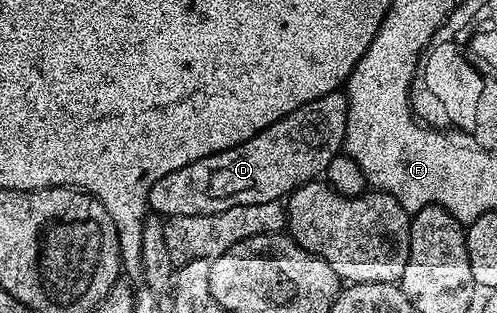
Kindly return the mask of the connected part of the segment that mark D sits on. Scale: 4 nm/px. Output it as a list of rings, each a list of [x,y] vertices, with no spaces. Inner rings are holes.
[[[337,90],[330,94],[322,94],[322,98],[314,98],[314,102],[306,102],[298,106],[298,110],[290,110],[290,114],[278,118],[278,122],[266,126],[266,130],[256,132],[254,138],[238,146],[230,146],[230,150],[222,150],[218,154],[198,158],[198,162],[190,162],[158,178],[158,182],[150,186],[149,209],[157,217],[167,218],[218,214],[222,210],[230,210],[230,206],[250,206],[254,202],[283,201],[292,195],[295,188],[300,188],[312,180],[323,177],[326,166],[330,166],[335,156],[341,155],[347,117],[348,98],[343,91]]]

